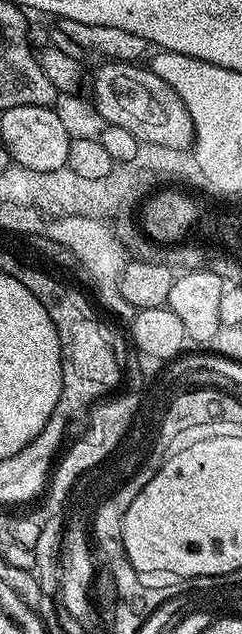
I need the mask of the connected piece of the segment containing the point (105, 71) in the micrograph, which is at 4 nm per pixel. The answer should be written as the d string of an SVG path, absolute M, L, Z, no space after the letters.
M127 60L103 62L92 81L92 105L109 126L125 129L141 144L161 145L189 150L195 139L189 111L178 93L154 74L150 67L142 68Z

